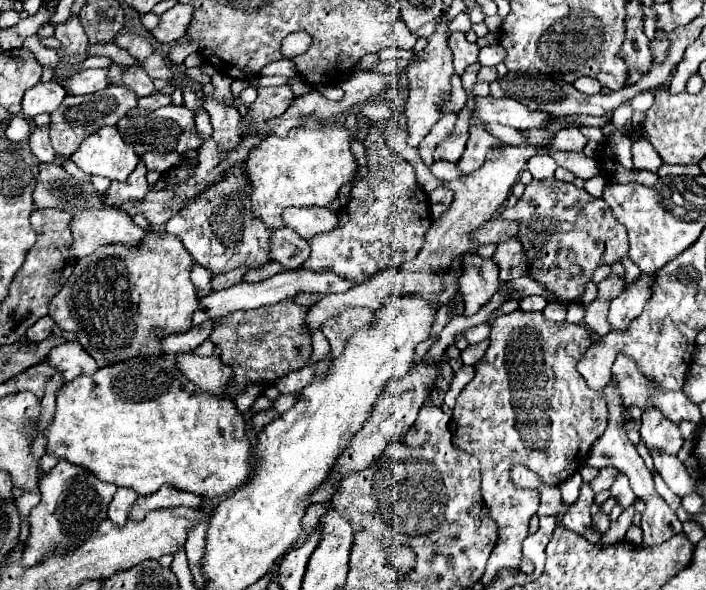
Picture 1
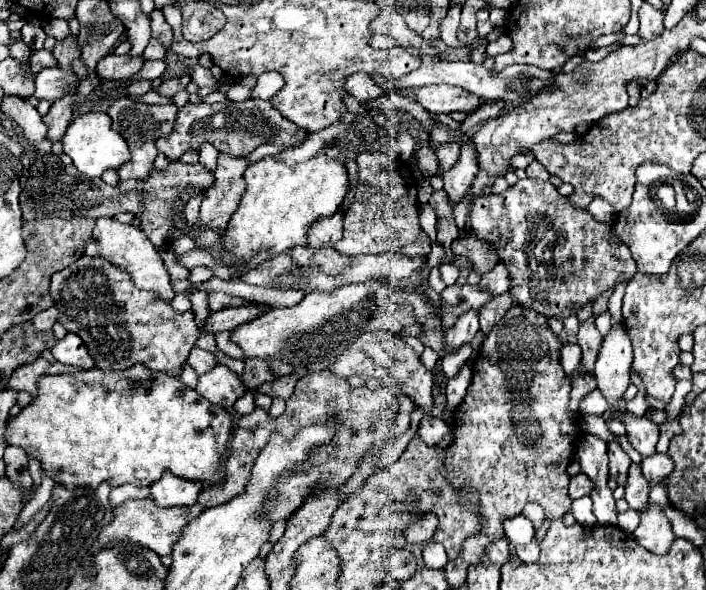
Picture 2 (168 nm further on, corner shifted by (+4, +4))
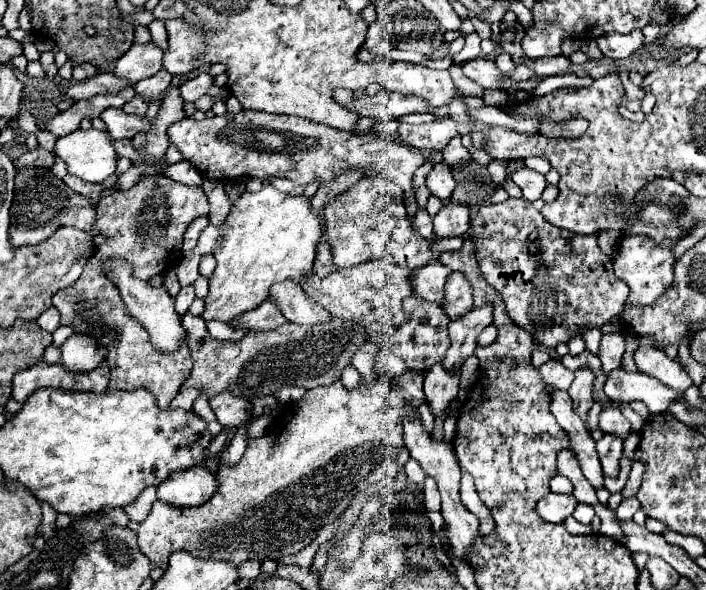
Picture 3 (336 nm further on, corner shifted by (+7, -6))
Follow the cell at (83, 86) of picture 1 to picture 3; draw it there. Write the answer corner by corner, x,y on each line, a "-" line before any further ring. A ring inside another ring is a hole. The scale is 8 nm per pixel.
133,44
115,64
113,74
127,80
129,84
137,84
143,78
149,78
161,70
163,52
153,44

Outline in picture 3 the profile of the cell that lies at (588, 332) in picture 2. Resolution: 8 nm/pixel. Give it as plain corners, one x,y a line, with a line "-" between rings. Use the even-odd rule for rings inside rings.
579,368
575,372
573,384
567,390
569,396
571,396
571,400
573,400
575,410
581,414
581,418
585,418
585,414
593,406
593,392
591,392
593,380
595,380
595,376
593,376
591,368

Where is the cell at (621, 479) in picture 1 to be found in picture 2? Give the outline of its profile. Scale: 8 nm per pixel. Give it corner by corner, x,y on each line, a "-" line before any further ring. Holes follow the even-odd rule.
612,440
608,442
608,456
610,456
610,478
616,478
616,482
624,486
630,468
628,454
622,450
622,446
616,440

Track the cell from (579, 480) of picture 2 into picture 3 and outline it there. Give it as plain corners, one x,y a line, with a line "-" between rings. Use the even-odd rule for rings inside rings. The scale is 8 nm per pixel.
549,492
547,496
543,496
537,502
537,512
541,514
543,520
547,522
563,522
567,516
573,514
573,510
577,508
577,500
573,494
557,494
557,492

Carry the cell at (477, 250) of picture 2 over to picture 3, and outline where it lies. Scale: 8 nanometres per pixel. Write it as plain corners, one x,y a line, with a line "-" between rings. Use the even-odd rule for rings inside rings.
451,272
445,284
443,310
451,320
457,320
463,312
473,308
473,286
467,282
463,272

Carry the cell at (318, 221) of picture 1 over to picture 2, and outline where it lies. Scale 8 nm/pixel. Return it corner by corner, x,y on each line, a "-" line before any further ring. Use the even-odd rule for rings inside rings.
334,214
332,218
324,218
312,224
308,230
308,244
312,248
326,248
334,246
342,238
342,214

